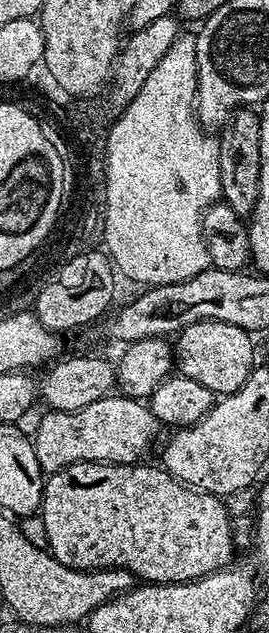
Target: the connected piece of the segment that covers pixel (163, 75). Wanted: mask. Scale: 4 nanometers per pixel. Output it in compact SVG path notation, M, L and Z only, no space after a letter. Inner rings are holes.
M181 33L174 45L166 49L166 57L150 69L150 77L146 77L142 89L138 89L138 97L130 101L132 110L119 118L120 125L112 134L111 210L108 211L108 220L102 224L103 246L115 270L123 278L125 275L136 283L144 283L140 285L157 287L186 281L210 265L201 231L201 216L207 207L221 198L218 173L220 140L215 134L206 133L196 117L197 77L196 40L191 34Z

